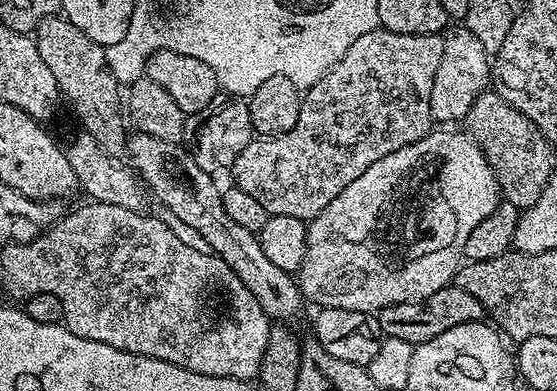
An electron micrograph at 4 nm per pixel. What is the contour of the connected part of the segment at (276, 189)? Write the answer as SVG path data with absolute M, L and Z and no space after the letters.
M384 29L363 33L363 37L359 37L359 41L355 41L355 45L351 45L351 49L347 49L347 53L343 53L343 57L339 57L339 61L334 67L319 81L315 81L313 87L304 92L299 109L299 121L295 121L295 129L282 135L255 137L249 142L247 149L243 149L243 153L239 153L239 157L231 168L233 183L239 189L243 189L243 193L255 197L255 201L259 201L259 205L263 205L263 209L267 209L270 216L282 215L306 221L315 218L319 213L323 213L323 209L327 209L327 205L331 205L331 201L335 201L335 197L339 197L339 193L343 193L343 189L347 189L347 185L351 185L351 181L355 181L355 177L359 177L359 173L367 173L367 169L371 169L371 165L375 165L375 161L383 161L383 157L387 157L387 153L395 153L395 149L403 149L403 145L411 145L429 134L431 124L434 122L431 113L431 85L435 85L435 69L439 69L439 61L442 57L443 38L441 35L391 33Z

